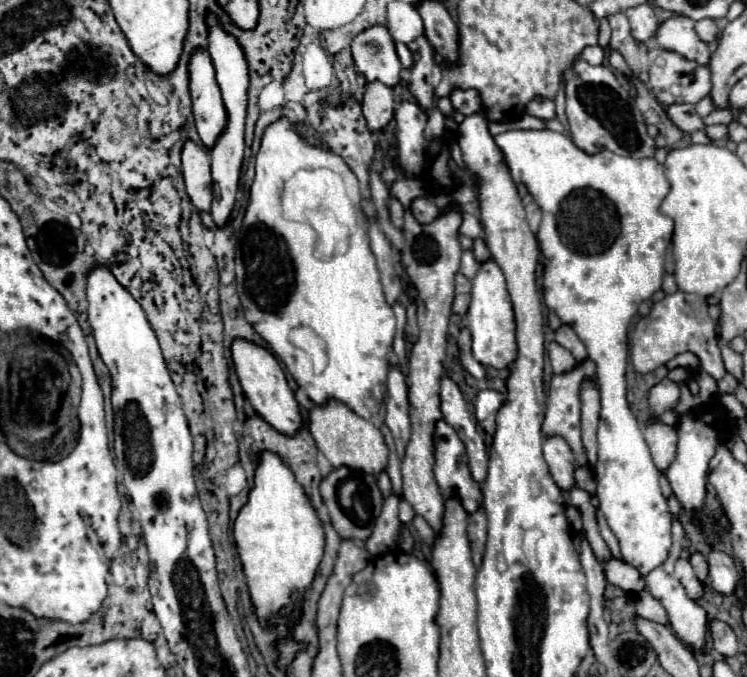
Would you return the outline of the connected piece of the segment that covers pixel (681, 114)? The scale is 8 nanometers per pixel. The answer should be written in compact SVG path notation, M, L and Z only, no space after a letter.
M672 104L668 106L668 116L670 120L682 130L682 132L696 132L704 128L702 118L696 114L696 108L692 104Z

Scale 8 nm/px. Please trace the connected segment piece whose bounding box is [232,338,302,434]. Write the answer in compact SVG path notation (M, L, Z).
M234 338L232 360L234 360L234 368L236 368L238 380L242 384L242 390L246 394L246 398L250 400L252 408L278 432L284 432L284 434L296 432L302 426L302 416L300 416L298 402L294 400L294 394L286 382L286 376L284 376L284 370L280 366L278 358L270 350L258 346L250 340Z

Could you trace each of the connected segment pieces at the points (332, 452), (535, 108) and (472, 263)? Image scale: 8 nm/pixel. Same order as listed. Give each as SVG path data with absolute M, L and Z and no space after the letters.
M328 400L326 404L316 404L310 410L308 420L310 420L308 428L310 428L310 434L312 434L318 450L330 460L330 464L334 468L348 466L348 468L364 470L370 474L378 474L386 468L388 448L384 444L380 430L372 422L356 416L346 404L342 404L338 400Z
M538 96L538 98L530 100L530 104L526 106L526 114L536 116L540 120L550 120L550 118L554 118L554 102Z
M464 250L462 254L462 266L460 266L460 272L466 276L466 278L474 278L476 272L480 268L480 262L474 258L474 252L472 250Z

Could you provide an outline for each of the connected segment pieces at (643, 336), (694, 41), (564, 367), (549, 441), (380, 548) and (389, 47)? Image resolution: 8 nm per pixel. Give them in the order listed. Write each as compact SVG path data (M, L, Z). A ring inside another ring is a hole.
M678 290L674 294L668 294L664 300L656 302L652 306L652 312L634 326L630 334L630 358L634 370L644 374L656 370L658 366L664 366L676 354L686 350L694 352L700 358L700 368L708 372L712 378L720 380L726 374L720 356L718 338L714 332L714 322L708 316L706 298Z
M670 16L668 20L660 22L654 30L654 42L664 48L686 56L686 60L694 60L702 66L710 64L712 50L704 40L698 40L694 32L694 20L686 16Z
M552 342L548 346L548 358L550 358L550 364L552 364L554 374L568 372L568 370L572 370L576 366L574 356L566 348L562 348L560 344L556 344L556 342Z
M548 436L544 440L544 460L550 468L554 482L568 490L574 486L574 456L568 442L562 436Z
M390 494L386 500L384 500L384 506L382 506L382 512L376 520L376 526L374 526L374 532L370 534L370 540L364 542L366 550L372 554L372 556L378 556L378 554L384 554L388 550L394 548L394 540L398 536L398 528L400 528L400 520L398 520L398 502L400 498L396 494Z
M372 26L364 32L360 32L354 40L352 40L352 58L354 58L354 64L358 68L360 74L366 76L368 82L382 82L386 86L394 86L398 84L400 80L400 70L402 70L402 64L398 60L398 54L394 50L394 40L390 36L390 32L384 28L384 26Z

